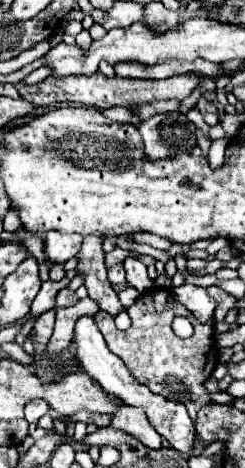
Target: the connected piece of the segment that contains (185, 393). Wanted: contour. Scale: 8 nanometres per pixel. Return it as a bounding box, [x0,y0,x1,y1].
[95,287,219,421]

